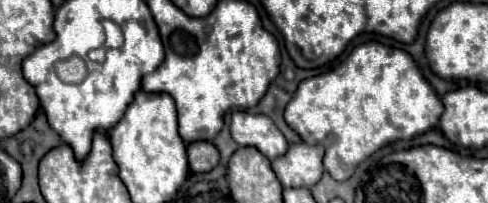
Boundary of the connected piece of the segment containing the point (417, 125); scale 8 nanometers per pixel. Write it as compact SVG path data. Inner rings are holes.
M366 41L354 47L354 51L332 71L300 81L292 101L286 105L284 119L296 133L300 133L302 141L322 143L326 147L326 171L336 181L344 181L354 173L360 161L370 157L382 145L394 143L398 139L412 139L414 135L422 135L428 129L438 127L440 111L444 111L440 97L436 95L432 85L422 77L414 59L406 51L384 45L380 41Z

